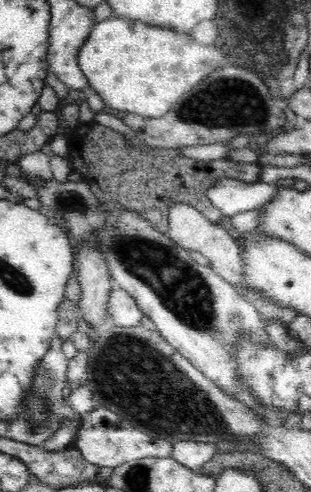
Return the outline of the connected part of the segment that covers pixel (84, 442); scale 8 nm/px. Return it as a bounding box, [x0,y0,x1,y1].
[74,407,173,468]

